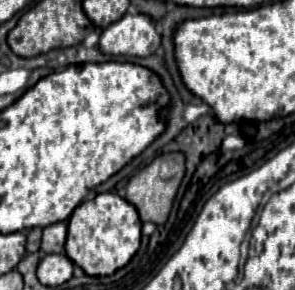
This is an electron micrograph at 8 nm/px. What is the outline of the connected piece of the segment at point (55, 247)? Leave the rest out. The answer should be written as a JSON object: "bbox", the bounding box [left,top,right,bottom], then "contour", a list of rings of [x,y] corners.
{"bbox":[41,223,67,253],"contour":[[[53,223],[43,229],[41,249],[45,253],[63,253],[65,251],[65,239],[67,239],[67,225],[65,223]]]}

